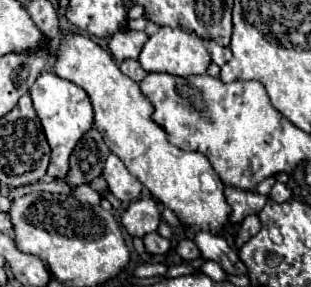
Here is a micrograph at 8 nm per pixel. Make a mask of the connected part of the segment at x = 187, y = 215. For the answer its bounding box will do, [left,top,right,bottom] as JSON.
[52,34,232,234]

